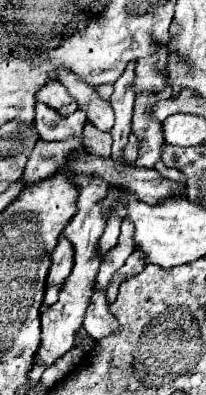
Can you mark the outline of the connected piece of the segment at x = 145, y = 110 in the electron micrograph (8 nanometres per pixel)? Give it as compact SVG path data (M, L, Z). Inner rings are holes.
M163 88L159 92L141 92L137 94L137 100L135 100L135 112L133 112L133 132L137 134L137 138L141 138L139 142L139 158L135 160L133 166L137 168L153 168L157 160L161 160L161 146L163 146L163 134L161 134L161 124L151 116L151 108L157 100L165 100L169 98L171 94L171 88Z

